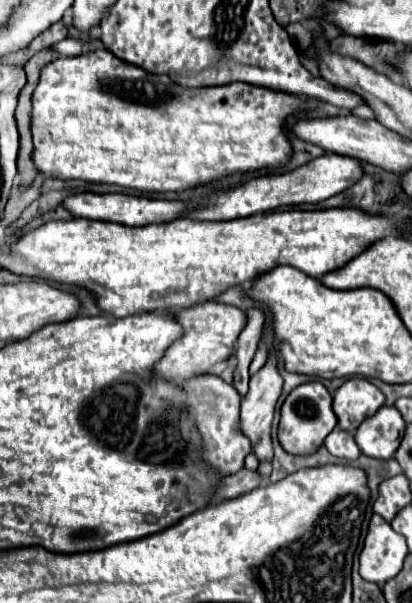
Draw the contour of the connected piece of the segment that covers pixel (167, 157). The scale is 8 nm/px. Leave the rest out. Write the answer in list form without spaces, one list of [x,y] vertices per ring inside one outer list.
[[[92,50],[82,56],[74,56],[74,58],[58,58],[58,60],[50,62],[48,66],[44,66],[36,92],[32,96],[32,106],[34,106],[34,112],[32,112],[34,162],[42,174],[52,174],[54,178],[62,178],[62,180],[76,178],[76,180],[86,180],[86,182],[118,184],[118,186],[136,188],[142,192],[182,192],[188,188],[210,184],[214,180],[220,180],[220,178],[226,178],[232,174],[286,166],[292,156],[292,144],[284,130],[286,118],[300,114],[300,112],[310,112],[316,108],[314,102],[302,100],[296,94],[262,88],[262,86],[254,86],[254,84],[246,84],[246,82],[232,82],[232,84],[210,86],[210,88],[182,88],[176,82],[170,82],[170,78],[166,74],[150,74],[134,64],[128,64],[128,62],[116,58],[110,50]]]

